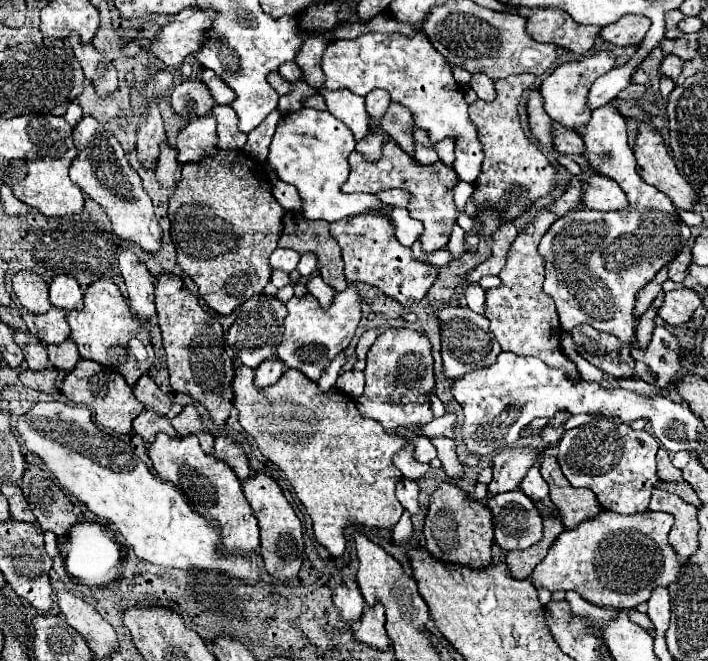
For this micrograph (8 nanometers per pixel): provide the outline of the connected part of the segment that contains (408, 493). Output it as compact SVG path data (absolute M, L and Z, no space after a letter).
M402 478L402 480L398 482L396 496L398 496L400 504L402 504L410 514L416 514L416 512L420 510L420 506L418 506L418 486L416 486L416 482L408 482L408 478Z

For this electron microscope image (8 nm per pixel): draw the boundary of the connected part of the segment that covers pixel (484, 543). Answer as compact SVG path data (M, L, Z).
M444 482L430 496L428 514L424 520L424 538L426 538L426 550L434 558L440 558L442 562L450 562L450 564L470 566L470 568L488 566L492 560L490 554L490 546L494 540L492 528L494 528L492 512L488 510L488 506L470 500L470 496L466 496L466 492L456 484Z

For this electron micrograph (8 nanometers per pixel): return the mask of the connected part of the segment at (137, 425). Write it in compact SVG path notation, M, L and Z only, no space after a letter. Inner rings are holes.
M144 410L140 416L134 418L132 422L134 432L142 436L146 442L152 442L156 432L164 432L168 436L176 436L170 420L166 416L160 416L156 410Z

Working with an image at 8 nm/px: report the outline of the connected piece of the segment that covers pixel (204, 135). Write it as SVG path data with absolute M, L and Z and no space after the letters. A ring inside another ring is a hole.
M200 116L178 134L178 162L188 164L188 162L198 162L200 158L212 156L218 150L216 142L216 120L212 116Z

